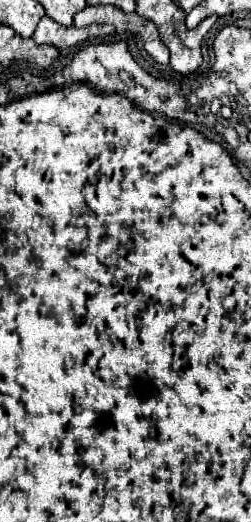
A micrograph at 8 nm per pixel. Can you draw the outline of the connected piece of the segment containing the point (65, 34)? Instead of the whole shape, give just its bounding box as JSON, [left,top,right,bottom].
[33,16,105,50]

